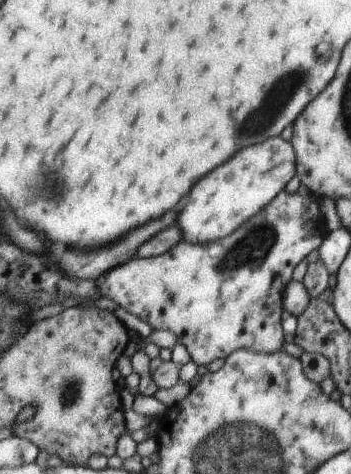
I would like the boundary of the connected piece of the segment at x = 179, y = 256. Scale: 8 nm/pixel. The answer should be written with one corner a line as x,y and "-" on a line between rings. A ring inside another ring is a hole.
283,190
263,211
223,239
208,244
185,241
162,255
135,256
107,270
95,279
95,283
101,296
113,299
119,307
151,325
153,330
173,331
198,366
209,365
214,359
226,359
238,349
250,349
255,353
278,352
286,334
281,323
284,291
292,280
293,269
323,243
326,233
319,201
309,194
302,196

